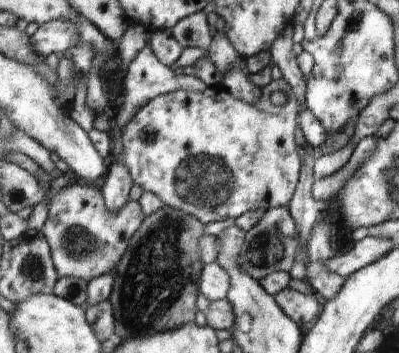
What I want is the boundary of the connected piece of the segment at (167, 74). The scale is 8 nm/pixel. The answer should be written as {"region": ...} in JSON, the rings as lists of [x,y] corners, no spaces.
{"region":[[[148,44],[132,59],[132,63],[128,65],[128,71],[126,71],[126,77],[124,77],[123,81],[123,101],[118,105],[119,108],[115,120],[117,127],[121,128],[127,123],[130,123],[130,119],[132,119],[146,103],[152,101],[156,96],[178,91],[179,89],[201,92],[207,87],[208,85],[196,76],[183,73],[179,74],[170,67],[166,67],[166,65],[154,55],[150,44]]]}

